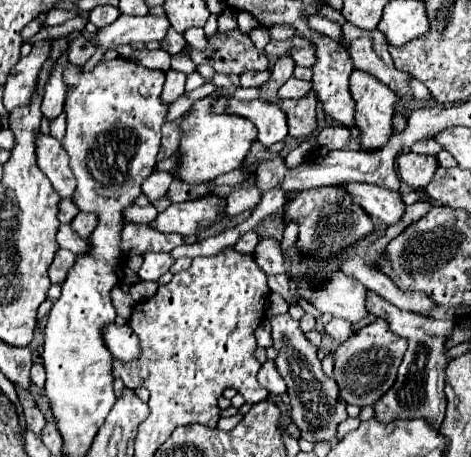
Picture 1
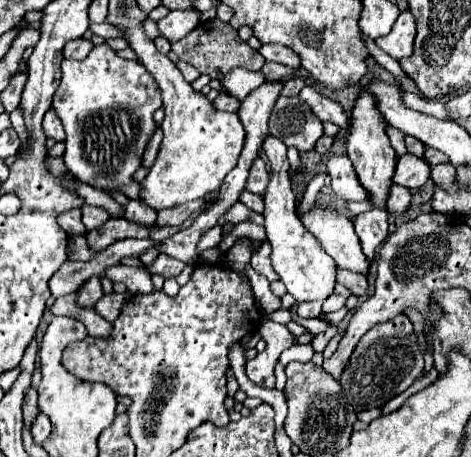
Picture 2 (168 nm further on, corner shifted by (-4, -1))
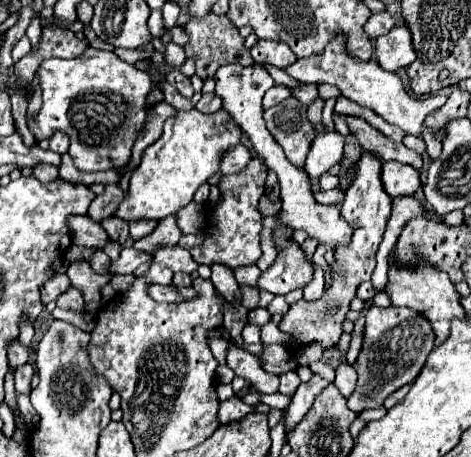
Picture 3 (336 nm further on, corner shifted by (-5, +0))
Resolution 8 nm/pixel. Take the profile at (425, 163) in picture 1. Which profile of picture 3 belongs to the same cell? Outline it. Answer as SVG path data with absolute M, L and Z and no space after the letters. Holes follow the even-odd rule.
M385 161L381 169L381 181L385 191L391 197L413 195L421 187L421 175L411 169L411 165L403 165L397 161Z

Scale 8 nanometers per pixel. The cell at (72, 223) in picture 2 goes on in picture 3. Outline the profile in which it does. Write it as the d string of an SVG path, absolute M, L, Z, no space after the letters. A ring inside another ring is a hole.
M71 215L67 217L67 225L69 225L69 233L75 245L103 249L103 245L109 239L105 229L99 223L91 221L87 215Z

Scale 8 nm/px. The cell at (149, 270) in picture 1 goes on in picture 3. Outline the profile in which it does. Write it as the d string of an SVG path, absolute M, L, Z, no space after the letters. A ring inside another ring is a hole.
M165 247L165 249L159 249L155 253L155 263L159 265L165 265L169 267L173 273L177 271L183 271L183 273L191 273L197 269L195 265L195 259L191 257L191 253L183 247Z

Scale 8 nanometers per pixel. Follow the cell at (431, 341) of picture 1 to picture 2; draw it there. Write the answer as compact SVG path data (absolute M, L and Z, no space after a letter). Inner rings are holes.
M336 266L336 276L338 276L338 282L340 282L342 286L346 286L348 290L352 290L358 298L364 298L364 296L366 296L366 288L368 288L366 276L354 274L354 272L344 270L344 268L338 268L338 266Z

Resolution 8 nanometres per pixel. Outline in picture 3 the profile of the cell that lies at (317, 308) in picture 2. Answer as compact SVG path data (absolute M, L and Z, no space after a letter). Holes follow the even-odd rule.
M315 267L315 275L313 275L313 281L303 289L303 295L305 295L305 301L319 301L319 297L323 297L323 291L325 291L325 279L323 279L323 271L319 267Z

